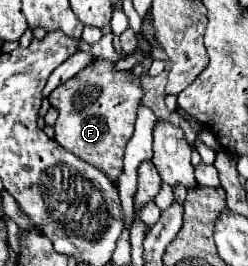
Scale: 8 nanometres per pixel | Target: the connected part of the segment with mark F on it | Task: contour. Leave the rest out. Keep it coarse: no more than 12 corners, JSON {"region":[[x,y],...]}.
{"region":[[94,59],[50,93],[56,141],[114,185],[140,79]]}

